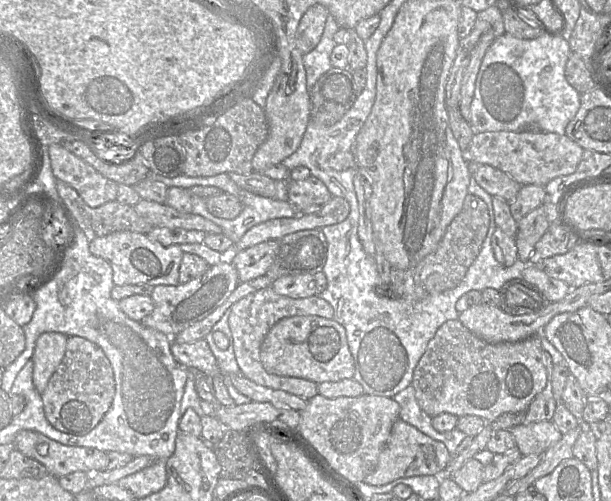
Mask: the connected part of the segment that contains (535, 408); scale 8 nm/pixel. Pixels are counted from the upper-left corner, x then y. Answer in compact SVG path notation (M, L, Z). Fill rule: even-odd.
M542 348L543 363L546 368L547 382L545 388L533 399L526 410L525 418L522 424L552 421L554 416L557 400L552 392L552 374L553 362L547 351Z

